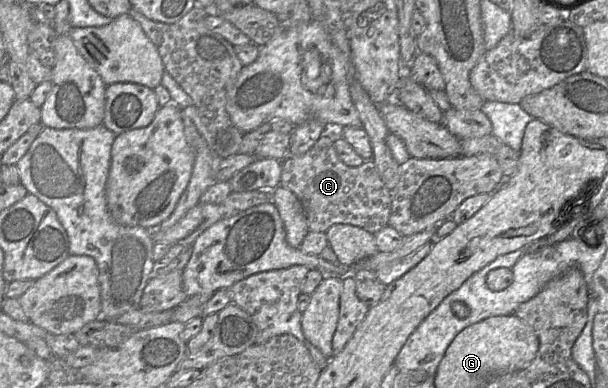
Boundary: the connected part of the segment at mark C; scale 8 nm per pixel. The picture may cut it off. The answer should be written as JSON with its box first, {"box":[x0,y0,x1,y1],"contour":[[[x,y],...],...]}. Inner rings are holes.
{"box":[280,126,391,235],"contour":[[[329,126],[303,155],[288,154],[283,161],[280,185],[292,191],[300,200],[309,231],[326,232],[332,225],[350,224],[375,235],[389,225],[391,191],[380,178],[372,159],[358,167],[347,166],[340,160],[334,147],[337,135],[332,128]]]}

